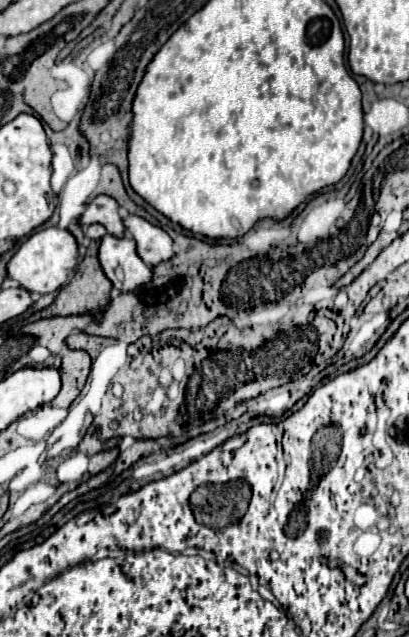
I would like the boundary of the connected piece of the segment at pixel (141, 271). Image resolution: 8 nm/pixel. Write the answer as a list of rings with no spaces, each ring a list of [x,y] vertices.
[[[129,233],[121,239],[105,235],[99,247],[99,261],[113,287],[121,293],[135,291],[153,277],[153,269],[141,261],[137,245]]]

